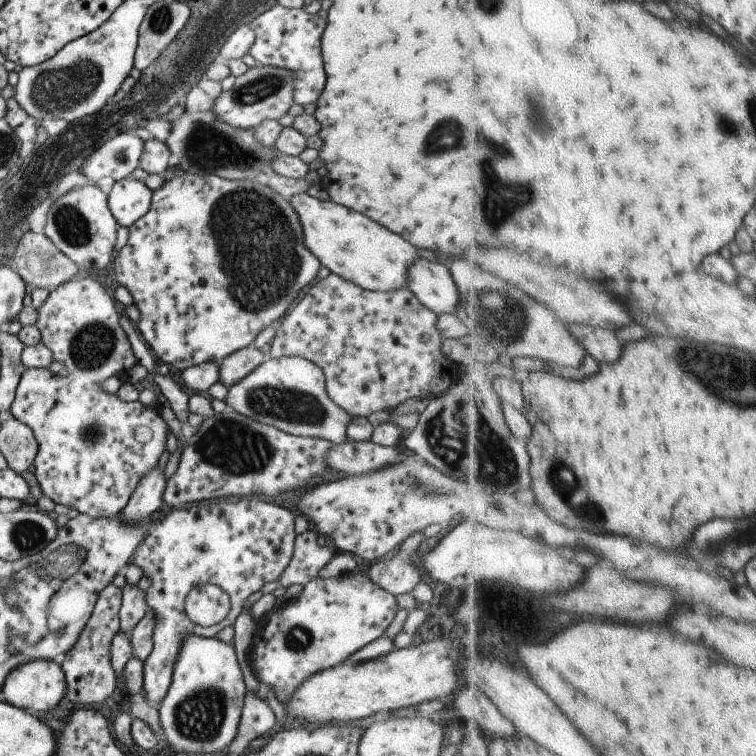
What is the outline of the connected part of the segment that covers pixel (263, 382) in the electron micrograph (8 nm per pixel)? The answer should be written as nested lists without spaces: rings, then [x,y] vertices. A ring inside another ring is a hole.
[[[302,357],[268,358],[228,389],[225,402],[241,415],[299,437],[323,438],[338,445],[348,442],[346,427],[353,417],[334,404],[328,394],[327,382],[320,367]]]

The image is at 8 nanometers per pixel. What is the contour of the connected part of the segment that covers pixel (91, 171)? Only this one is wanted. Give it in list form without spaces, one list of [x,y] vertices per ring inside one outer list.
[[[123,132],[90,154],[90,158],[86,158],[80,166],[80,172],[90,184],[102,178],[113,178],[115,181],[125,179],[139,167],[142,151],[143,140]]]

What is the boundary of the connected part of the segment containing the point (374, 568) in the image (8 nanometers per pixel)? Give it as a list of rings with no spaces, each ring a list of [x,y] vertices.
[[[410,535],[393,558],[372,563],[367,577],[394,596],[410,593],[420,580],[426,579],[419,564],[422,558],[422,554],[418,554],[421,535]]]

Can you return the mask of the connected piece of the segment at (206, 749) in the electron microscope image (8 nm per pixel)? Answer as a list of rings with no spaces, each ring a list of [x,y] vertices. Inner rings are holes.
[[[186,635],[180,643],[168,692],[157,705],[172,752],[210,754],[228,747],[238,734],[246,693],[242,666],[232,643],[218,637]]]

